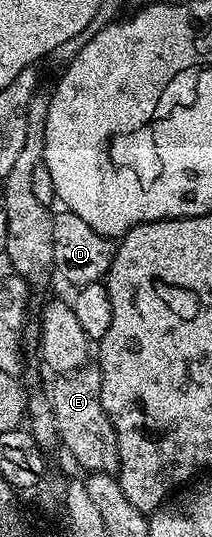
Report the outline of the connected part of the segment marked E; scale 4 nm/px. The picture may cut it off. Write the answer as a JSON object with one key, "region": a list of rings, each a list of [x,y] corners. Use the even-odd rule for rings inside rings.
{"region":[[[88,363],[72,373],[54,378],[55,386],[49,390],[53,403],[53,415],[57,423],[59,445],[67,448],[67,453],[88,474],[119,472],[119,448],[117,435],[105,407],[101,403],[101,379],[103,373],[98,364]]]}

